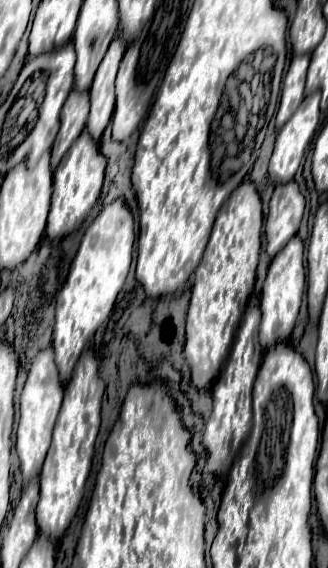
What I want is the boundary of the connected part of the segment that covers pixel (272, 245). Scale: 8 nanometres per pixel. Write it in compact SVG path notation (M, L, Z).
M290 181L290 185L276 185L264 227L266 253L270 257L274 257L288 243L288 239L296 235L304 215L304 205L306 201L296 181Z

